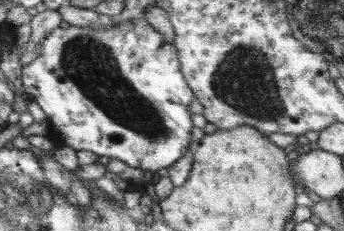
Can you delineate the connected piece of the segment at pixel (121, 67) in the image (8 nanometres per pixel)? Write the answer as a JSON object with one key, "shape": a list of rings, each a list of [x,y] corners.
{"shape":[[[134,18],[134,20],[120,22],[120,24],[114,24],[112,27],[100,29],[72,25],[68,28],[59,27],[46,37],[46,41],[42,41],[40,48],[42,50],[40,57],[31,64],[24,66],[22,72],[27,93],[42,105],[48,115],[51,126],[51,135],[49,137],[52,137],[56,143],[59,145],[66,143],[66,145],[77,151],[92,151],[98,156],[106,155],[111,159],[125,161],[130,167],[150,171],[158,171],[164,169],[164,167],[169,168],[175,165],[181,157],[185,156],[184,153],[188,151],[193,143],[191,131],[194,129],[194,125],[192,125],[190,103],[194,101],[195,93],[190,91],[190,86],[186,83],[183,73],[180,71],[181,65],[178,61],[176,48],[166,40],[165,34],[161,30],[154,29],[154,26],[151,26],[145,18]]]}

